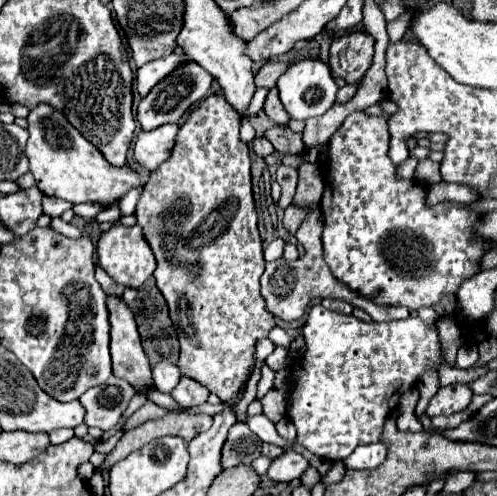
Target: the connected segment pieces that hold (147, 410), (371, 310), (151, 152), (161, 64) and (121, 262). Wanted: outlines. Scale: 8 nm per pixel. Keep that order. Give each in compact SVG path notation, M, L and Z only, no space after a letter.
M147 400L147 402L125 422L125 430L137 428L139 424L143 424L143 422L147 422L147 420L151 420L151 418L161 418L161 416L165 416L165 414L169 414L169 412L171 412L171 410L161 408L161 406L153 404L151 400Z
M321 248L319 254L309 252L309 260L285 260L281 256L279 260L269 262L265 266L263 276L261 276L261 294L263 294L265 302L267 302L269 312L273 316L279 316L279 318L287 320L287 322L301 318L305 314L305 308L309 306L309 302L315 296L335 296L335 298L341 298L341 300L349 302L351 306L363 308L373 320L395 320L395 318L399 320L399 318L405 318L405 316L415 316L415 312L409 310L409 308L375 304L371 298L361 296L359 292L351 292L343 282L339 284L339 280L331 274L329 266L323 260L323 248Z
M165 124L163 128L155 128L149 132L139 132L135 142L135 160L153 172L171 152L173 140L177 136L177 124Z
M171 54L167 58L161 58L161 60L153 60L145 66L141 66L137 70L137 92L141 98L147 96L147 92L159 82L163 80L163 76L167 76L169 72L173 72L173 68L177 68L177 64L185 62L185 60L191 60L189 56L177 56L177 54Z
M135 224L131 228L125 226L115 226L107 232L101 234L97 242L97 258L103 270L117 282L129 288L139 288L155 270L155 256L149 248L149 244L143 240L141 228Z

